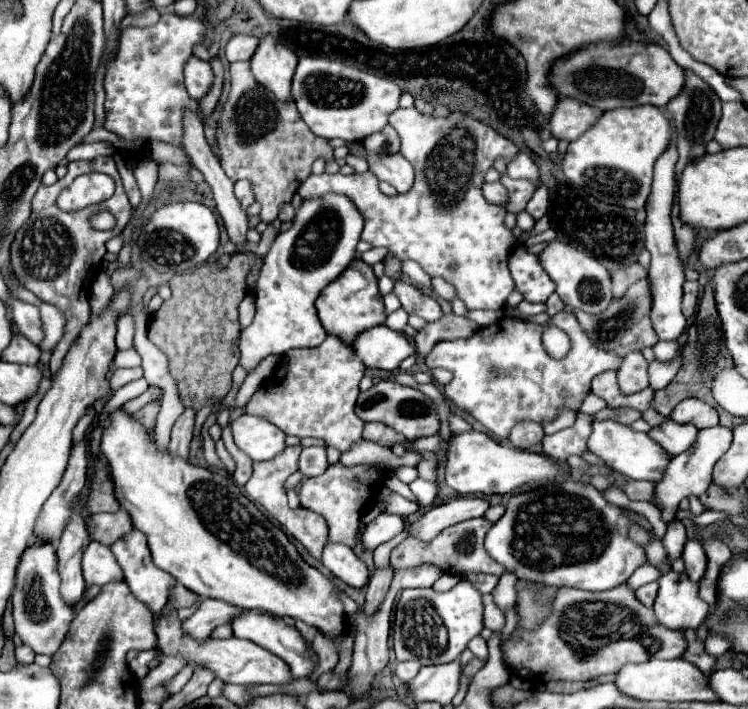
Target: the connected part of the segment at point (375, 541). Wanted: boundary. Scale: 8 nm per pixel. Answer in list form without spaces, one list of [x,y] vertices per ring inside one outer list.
[[[380,514],[376,520],[360,528],[360,544],[364,550],[374,552],[380,544],[392,540],[396,534],[402,532],[402,518],[394,514]]]

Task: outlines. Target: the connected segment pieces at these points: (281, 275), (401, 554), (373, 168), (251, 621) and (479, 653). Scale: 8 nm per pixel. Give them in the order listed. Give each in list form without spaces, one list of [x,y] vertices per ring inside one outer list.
[[[324,194],[316,198],[304,198],[302,206],[296,210],[296,216],[292,220],[292,228],[286,232],[280,232],[264,256],[264,266],[260,270],[260,278],[256,284],[256,316],[254,322],[242,330],[240,334],[240,364],[250,372],[260,360],[264,360],[270,354],[284,354],[292,348],[316,348],[320,346],[328,332],[318,320],[314,300],[322,292],[324,286],[330,284],[340,272],[350,264],[352,258],[356,258],[356,244],[360,240],[364,220],[358,212],[358,208],[348,200],[344,194]]]
[[[472,518],[464,520],[460,524],[454,524],[446,530],[442,530],[434,540],[430,542],[420,542],[416,536],[408,536],[404,542],[400,542],[392,554],[390,554],[390,564],[394,570],[400,568],[418,568],[420,564],[432,564],[444,570],[446,574],[494,574],[502,576],[504,566],[500,566],[496,560],[492,560],[484,548],[484,536],[492,524],[486,518]]]
[[[358,142],[358,144],[350,146],[350,154],[364,158],[368,162],[368,166],[370,166],[370,172],[378,180],[384,180],[384,182],[392,184],[398,192],[408,192],[408,188],[412,188],[414,168],[400,152],[396,152],[396,154],[368,152],[364,148],[364,144]]]
[[[242,610],[242,614],[232,618],[230,626],[236,638],[252,640],[262,648],[268,648],[268,652],[276,652],[276,656],[280,656],[292,668],[292,674],[296,678],[308,678],[308,672],[312,672],[312,664],[316,664],[316,660],[312,660],[312,652],[308,652],[308,644],[304,644],[304,640],[300,640],[300,632],[296,632],[296,628],[292,626],[286,626],[282,618],[260,610]]]
[[[482,636],[472,638],[472,640],[470,640],[470,644],[468,644],[468,648],[472,650],[472,654],[474,654],[476,658],[486,660],[486,656],[488,656],[488,648],[486,648],[486,640],[484,640]]]

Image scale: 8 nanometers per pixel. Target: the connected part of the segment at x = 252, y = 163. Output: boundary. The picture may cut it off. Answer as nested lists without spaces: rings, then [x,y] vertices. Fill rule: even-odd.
[[[250,62],[230,64],[230,96],[218,120],[216,142],[226,176],[232,182],[248,180],[252,184],[262,222],[272,222],[278,216],[278,206],[292,200],[292,194],[308,178],[316,158],[332,160],[328,142],[314,136],[304,120],[300,120],[292,100],[278,102],[272,92],[254,80]]]

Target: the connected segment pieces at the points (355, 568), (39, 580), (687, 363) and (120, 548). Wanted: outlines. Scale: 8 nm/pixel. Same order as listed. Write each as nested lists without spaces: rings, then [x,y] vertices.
[[[328,542],[322,552],[322,564],[344,584],[362,588],[368,582],[368,568],[364,562],[358,560],[358,556],[352,552],[350,546],[340,542]]]
[[[52,544],[28,548],[22,554],[22,562],[16,574],[16,592],[12,596],[14,604],[14,624],[16,634],[22,644],[30,646],[36,654],[56,654],[60,648],[72,620],[76,618],[74,604],[64,604],[60,596],[60,574],[58,574],[58,556]]]
[[[708,282],[706,288],[704,288],[704,294],[702,294],[702,300],[700,300],[700,308],[698,308],[698,314],[696,318],[692,320],[690,328],[688,328],[688,342],[682,350],[682,366],[676,374],[676,378],[662,390],[654,392],[654,398],[650,402],[650,406],[660,412],[662,416],[670,416],[674,406],[684,400],[684,398],[700,398],[702,402],[710,404],[710,406],[716,406],[718,414],[720,416],[730,416],[728,412],[724,412],[712,398],[710,394],[710,382],[712,382],[712,376],[722,370],[722,368],[728,368],[732,366],[732,356],[724,344],[724,332],[722,332],[722,320],[718,316],[718,310],[716,310],[716,300],[714,300],[714,290],[712,290],[712,284]]]
[[[132,530],[132,532],[124,534],[122,538],[118,538],[116,544],[112,544],[110,548],[112,548],[112,554],[116,556],[116,560],[120,562],[122,570],[124,570],[126,584],[130,586],[130,592],[134,594],[134,598],[138,598],[142,604],[146,604],[154,614],[162,612],[164,604],[168,602],[168,588],[172,588],[176,584],[176,580],[152,562],[152,554],[148,550],[146,534],[140,532],[140,530]]]

